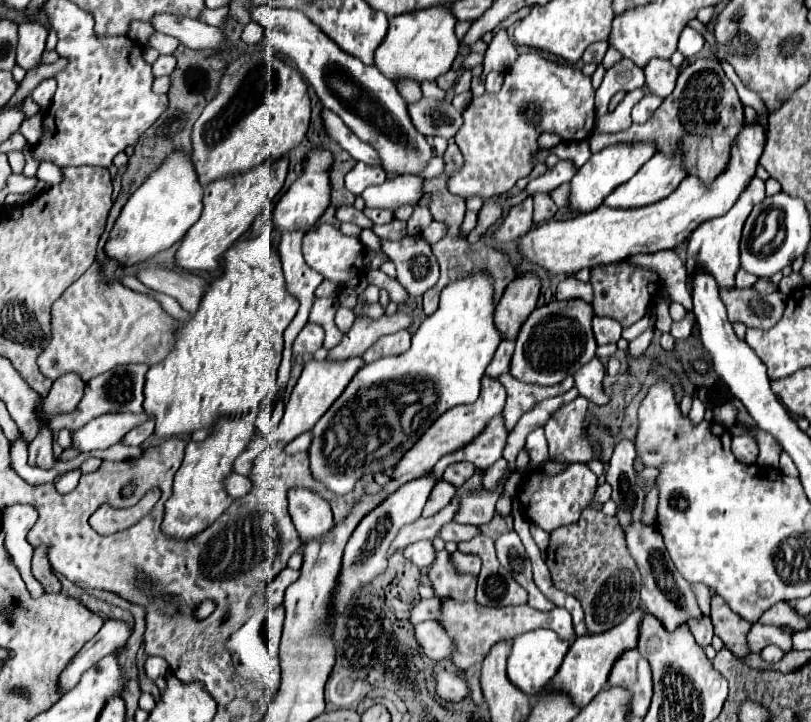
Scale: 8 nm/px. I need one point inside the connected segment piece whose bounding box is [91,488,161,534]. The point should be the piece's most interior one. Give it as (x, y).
(108, 520)

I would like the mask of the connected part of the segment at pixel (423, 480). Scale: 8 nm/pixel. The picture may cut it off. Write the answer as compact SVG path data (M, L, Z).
M431 472L421 476L419 480L407 482L403 488L393 492L383 504L379 504L379 508L369 512L369 516L359 522L359 526L355 528L355 532L349 538L347 548L345 548L347 552L343 558L339 588L337 588L335 600L333 600L335 614L341 614L341 610L347 606L347 602L353 598L353 592L357 592L363 584L371 582L375 576L379 576L387 568L387 548L389 548L391 540L397 536L399 528L415 522L421 516L421 510L431 494L431 488L435 486L435 482L437 482L437 478L431 476Z

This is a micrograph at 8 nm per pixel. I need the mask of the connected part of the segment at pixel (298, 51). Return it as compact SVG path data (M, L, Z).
M257 6L251 10L251 20L265 30L265 38L267 42L273 42L275 50L281 50L295 62L299 72L315 88L323 106L335 112L363 142L379 152L387 172L415 174L425 168L433 156L433 148L427 144L425 136L419 136L419 132L411 128L405 100L377 66L365 66L361 60L341 52L341 48L335 46L335 42L329 40L301 10Z

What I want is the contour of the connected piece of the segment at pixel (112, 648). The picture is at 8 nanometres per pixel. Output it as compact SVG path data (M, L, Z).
M107 620L103 624L103 628L97 632L97 636L93 640L89 640L79 652L77 656L67 664L67 668L63 670L61 674L61 692L69 692L77 682L79 682L79 676L89 670L95 662L99 662L101 658L105 656L111 656L111 654L117 654L127 638L131 636L133 632L133 626L123 622L123 620Z

